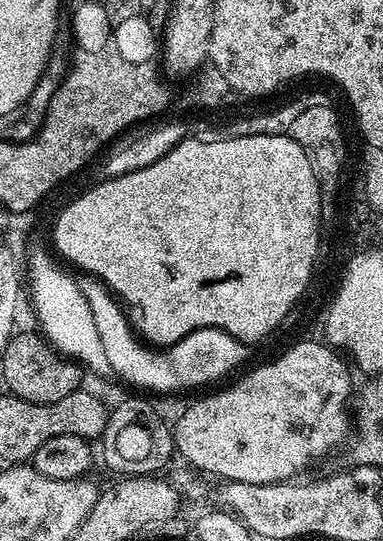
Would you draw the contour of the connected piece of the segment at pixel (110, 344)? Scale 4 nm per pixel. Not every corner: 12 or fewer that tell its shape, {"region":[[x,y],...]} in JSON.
{"region":[[78,277],[112,373],[173,394],[177,372],[135,333],[109,286]]}

